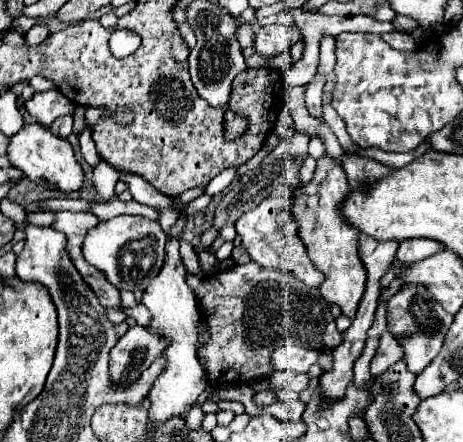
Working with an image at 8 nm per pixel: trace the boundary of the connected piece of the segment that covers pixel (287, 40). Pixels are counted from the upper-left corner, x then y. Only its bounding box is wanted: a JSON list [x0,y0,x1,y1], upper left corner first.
[254,24,292,56]

